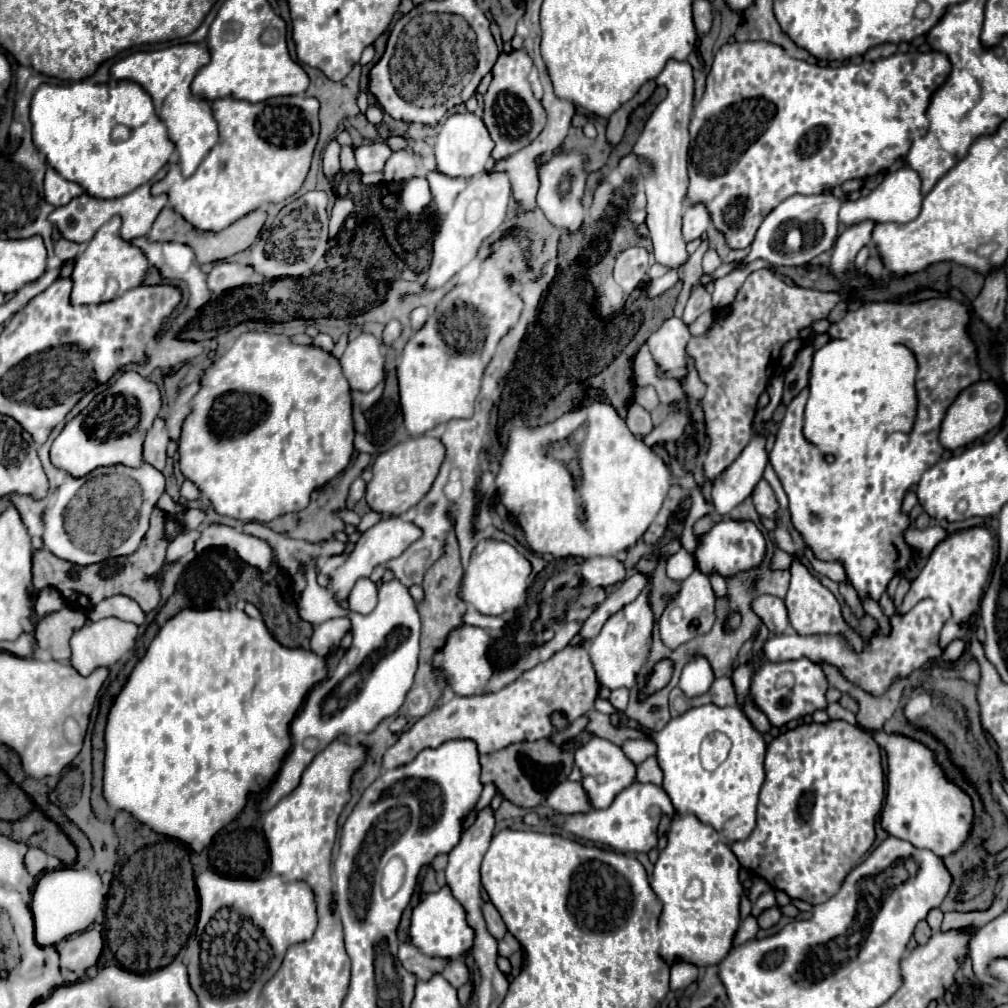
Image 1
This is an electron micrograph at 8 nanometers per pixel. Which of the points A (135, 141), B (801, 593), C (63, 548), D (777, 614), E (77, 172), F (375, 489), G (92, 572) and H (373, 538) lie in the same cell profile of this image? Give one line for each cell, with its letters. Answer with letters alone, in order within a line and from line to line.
A E
B
C
D
F
G
H

